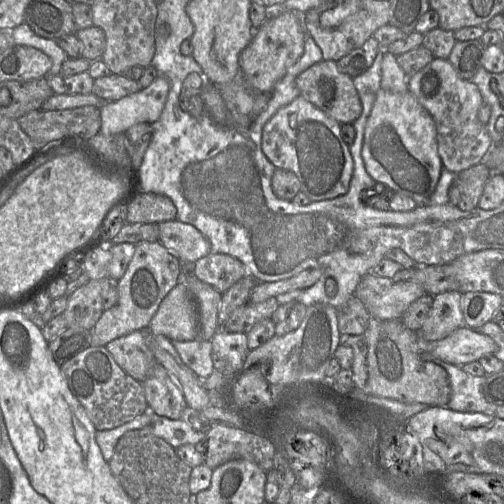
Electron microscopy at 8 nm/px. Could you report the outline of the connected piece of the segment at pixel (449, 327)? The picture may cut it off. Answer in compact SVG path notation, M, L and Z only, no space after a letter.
M450 290L434 296L432 307L421 328L424 339L441 340L455 330L465 327L460 308L461 295L456 290Z

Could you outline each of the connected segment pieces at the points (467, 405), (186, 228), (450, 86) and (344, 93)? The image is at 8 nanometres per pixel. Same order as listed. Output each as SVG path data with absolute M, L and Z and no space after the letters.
M420 352L424 361L435 363L445 369L451 385L451 396L447 407L458 412L475 412L486 415L495 415L498 406L489 403L483 393L482 387L485 376L473 376L454 364L445 362L429 352Z
M179 220L158 223L158 241L184 264L194 264L211 253L209 241L194 226Z
M434 58L409 77L408 87L435 122L438 154L443 168L459 174L480 163L493 141L487 125L478 119L478 110L483 98L477 85L470 80L462 79L449 60Z
M322 60L314 64L296 78L296 85L300 95L341 125L353 124L362 114L362 103L353 78L341 72L336 61Z

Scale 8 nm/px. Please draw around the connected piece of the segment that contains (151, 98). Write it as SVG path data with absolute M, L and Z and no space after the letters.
M158 76L149 86L136 93L125 96L116 101L108 101L99 108L101 126L99 132L103 135L125 133L131 126L141 123L154 123L164 108L170 83L166 76Z

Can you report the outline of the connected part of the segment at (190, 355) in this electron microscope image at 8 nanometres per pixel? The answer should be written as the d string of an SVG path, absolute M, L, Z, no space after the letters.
M196 338L190 341L172 341L180 358L201 380L207 380L215 371L211 340Z

